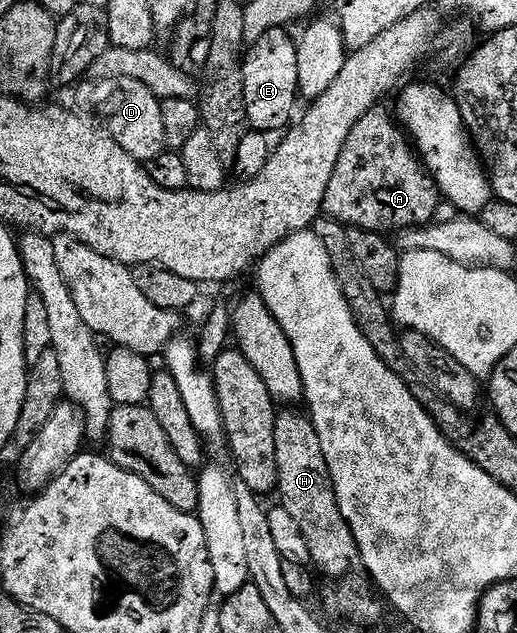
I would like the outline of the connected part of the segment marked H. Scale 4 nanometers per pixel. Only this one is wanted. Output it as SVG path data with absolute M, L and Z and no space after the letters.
M300 408L281 409L274 424L274 440L278 456L276 490L280 494L279 505L290 512L302 536L306 536L311 565L321 575L324 573L325 579L347 579L352 566L361 565L360 549L354 540L354 532L350 532L350 524L346 524L346 516L342 516L342 508L338 508L334 480L330 480L330 468L326 464L326 456L322 456L322 440L318 440L311 417Z

